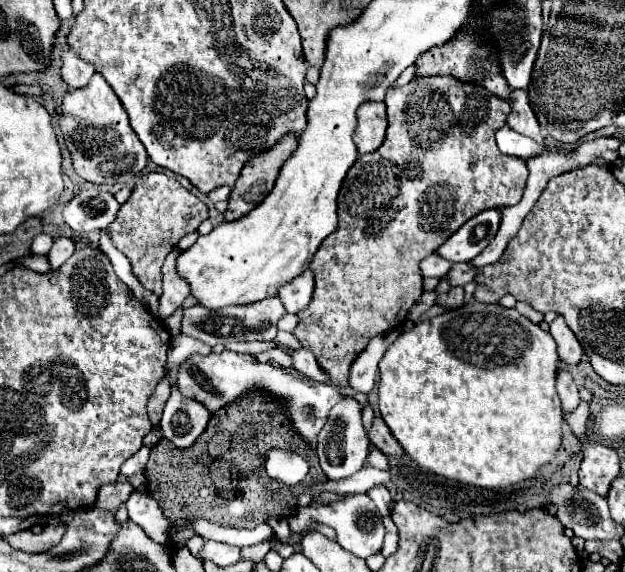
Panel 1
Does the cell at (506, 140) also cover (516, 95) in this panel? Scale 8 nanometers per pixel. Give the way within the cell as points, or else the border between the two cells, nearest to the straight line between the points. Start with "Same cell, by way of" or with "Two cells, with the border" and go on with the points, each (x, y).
Two cells, with the border (507, 124), (513, 130), (520, 132), (523, 136), (532, 138), (540, 145), (545, 144)

